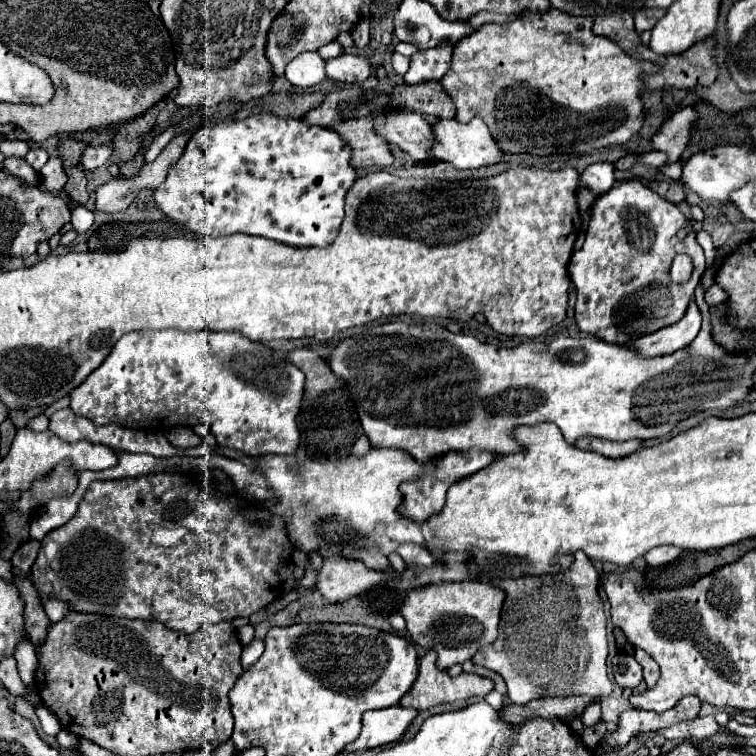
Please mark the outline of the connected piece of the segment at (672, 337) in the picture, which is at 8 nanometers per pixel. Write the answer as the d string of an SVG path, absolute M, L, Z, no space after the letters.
M695 299L691 301L691 307L687 307L687 313L683 319L671 327L663 327L651 335L645 335L637 341L631 341L627 345L633 345L641 355L655 357L655 355L669 355L677 349L683 349L691 345L691 341L697 337L701 329L701 309L697 307Z

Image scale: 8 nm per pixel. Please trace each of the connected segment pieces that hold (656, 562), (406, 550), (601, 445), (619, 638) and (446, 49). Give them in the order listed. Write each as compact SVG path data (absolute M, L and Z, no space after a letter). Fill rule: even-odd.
M655 547L653 551L649 551L645 555L647 563L651 567L659 567L659 565L665 565L665 563L671 563L673 559L677 559L679 555L679 549L677 547Z
M405 543L405 545L401 545L397 549L397 553L409 565L419 565L421 563L423 567L429 567L431 561L435 561L433 555L431 555L431 551L427 549L427 545L421 545L421 543Z
M583 437L577 439L575 443L579 449L591 449L591 451L599 451L607 457L625 457L631 455L635 451L641 449L641 441L639 439L629 439L629 441L609 441L609 439L591 439L591 437Z
M615 628L613 633L616 639L618 651L627 655L633 655L635 647L627 641L624 633L619 628Z
M445 43L433 49L417 51L411 57L411 67L407 71L409 83L423 83L423 81L437 81L451 69L451 55L453 45Z

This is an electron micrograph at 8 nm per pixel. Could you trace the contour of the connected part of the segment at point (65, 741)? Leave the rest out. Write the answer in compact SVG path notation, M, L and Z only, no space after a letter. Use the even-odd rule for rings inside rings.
M61 729L61 731L56 735L56 740L60 746L68 748L79 744L80 738L75 733L67 731L67 729Z

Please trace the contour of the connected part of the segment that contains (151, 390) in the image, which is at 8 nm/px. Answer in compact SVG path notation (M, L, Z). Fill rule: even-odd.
M165 329L165 331L133 331L127 333L119 339L119 343L115 343L115 347L111 349L111 355L107 355L107 359L103 361L101 367L97 367L73 393L71 393L71 409L77 415L87 417L89 421L93 421L95 425L107 425L107 423L115 423L119 427L125 429L133 429L133 431L167 431L171 427L195 427L199 423L209 423L217 443L221 447L231 447L231 449L239 449L245 455L253 455L253 457L261 457L261 455L271 455L271 453L279 453L279 455L293 455L299 449L299 427L297 427L297 415L301 411L301 401L303 401L303 393L305 393L305 375L299 367L295 367L293 363L289 363L285 359L285 353L281 351L271 351L267 345L257 343L247 339L245 335L239 335L237 331L227 333L227 331L175 331L175 329Z

